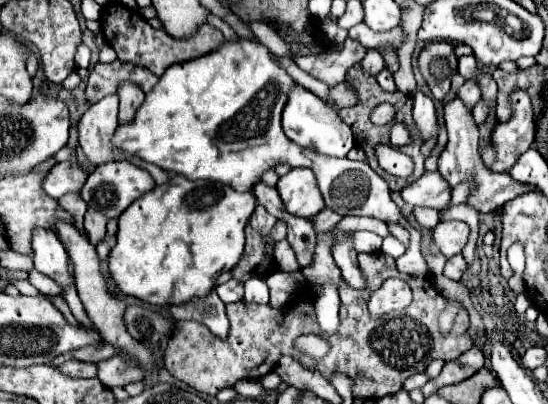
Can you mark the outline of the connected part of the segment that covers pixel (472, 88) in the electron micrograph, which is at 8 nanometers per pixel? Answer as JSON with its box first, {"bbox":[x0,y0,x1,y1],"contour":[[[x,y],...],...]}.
{"bbox":[456,81,480,111],"contour":[[[468,81],[468,83],[464,83],[464,85],[456,91],[456,97],[458,97],[458,99],[472,111],[474,105],[480,101],[480,89],[478,89],[476,83]]]}

